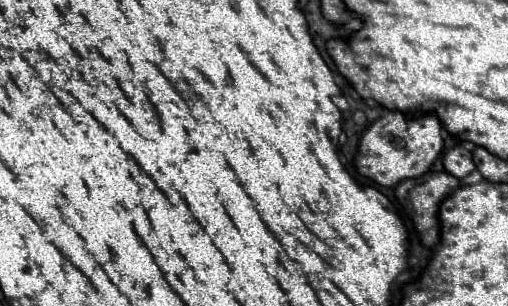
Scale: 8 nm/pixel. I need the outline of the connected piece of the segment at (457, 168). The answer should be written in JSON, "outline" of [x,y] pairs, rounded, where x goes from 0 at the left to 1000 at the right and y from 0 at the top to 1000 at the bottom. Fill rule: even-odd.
{"outline":[[[892,480],[892,487],[884,487],[876,500],[876,513],[872,513],[872,539],[876,539],[876,559],[888,565],[892,578],[900,578],[900,585],[919,578],[935,552],[927,493],[919,493],[915,480]]]}

